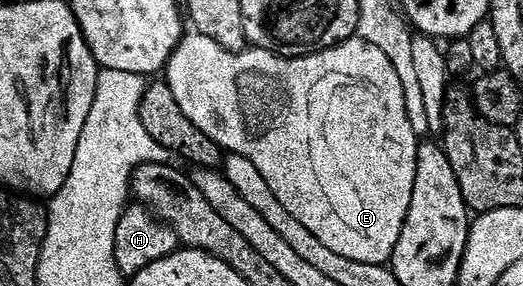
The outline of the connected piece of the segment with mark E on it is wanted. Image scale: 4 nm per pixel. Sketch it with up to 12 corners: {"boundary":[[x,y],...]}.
{"boundary":[[191,31],[180,110],[332,254],[386,266],[420,138],[384,50]]}

